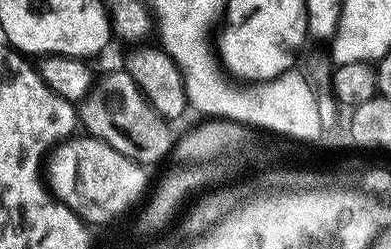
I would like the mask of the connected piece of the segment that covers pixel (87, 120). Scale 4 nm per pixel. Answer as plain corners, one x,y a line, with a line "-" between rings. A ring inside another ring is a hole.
126,69
105,76
100,85
98,82
91,94
82,100
79,115
82,126
87,126
94,138
105,141
117,149
117,153
125,153
134,163
159,163
163,158
166,160
175,147
177,135
171,132
172,124
143,95
143,90

